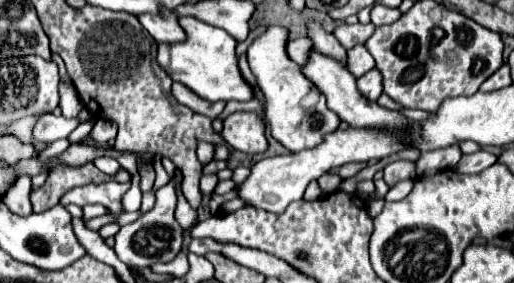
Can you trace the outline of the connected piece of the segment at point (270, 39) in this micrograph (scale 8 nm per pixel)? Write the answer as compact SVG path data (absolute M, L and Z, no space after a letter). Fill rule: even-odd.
M269 26L247 48L247 62L257 78L261 92L267 98L267 122L271 128L271 136L279 140L289 152L299 152L301 148L317 146L325 134L337 130L339 116L325 106L323 94L301 74L301 66L291 62L285 52L285 44L287 30Z

